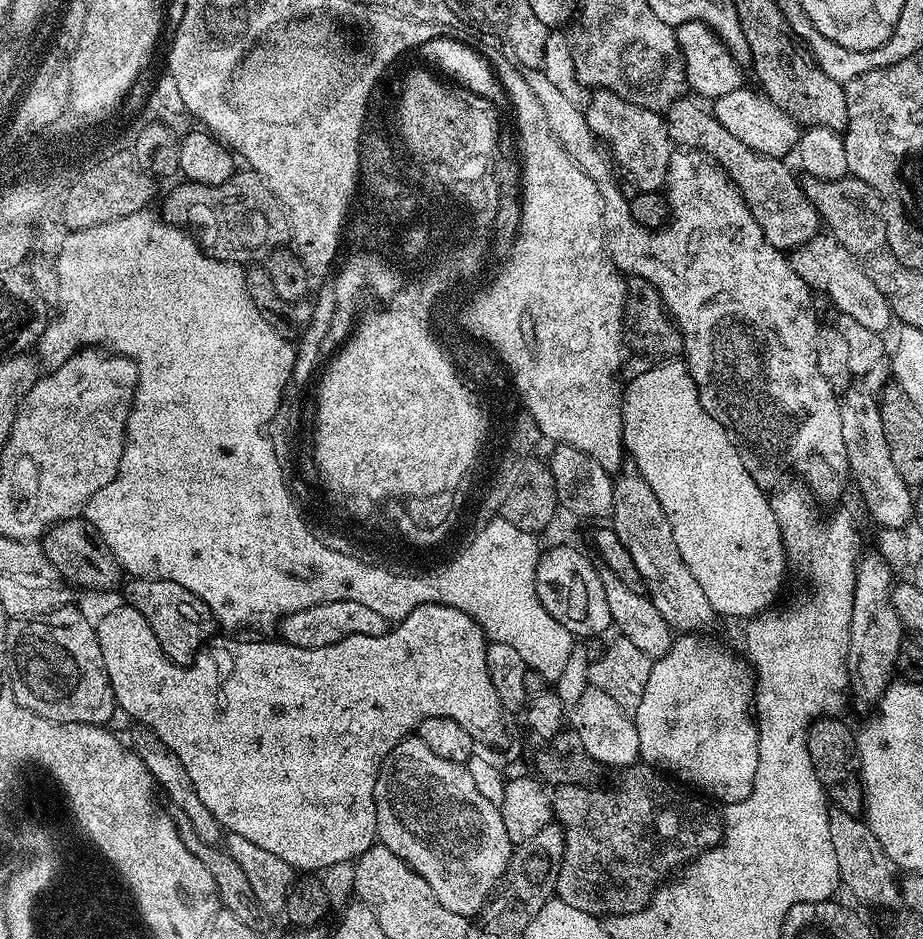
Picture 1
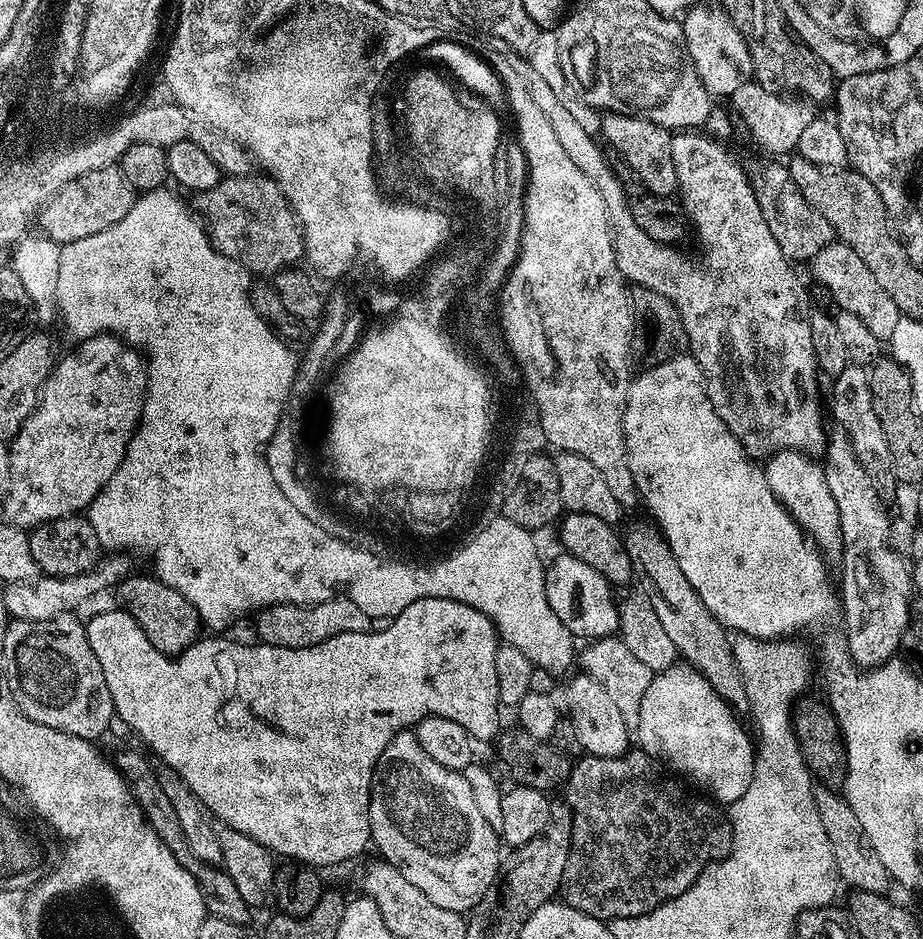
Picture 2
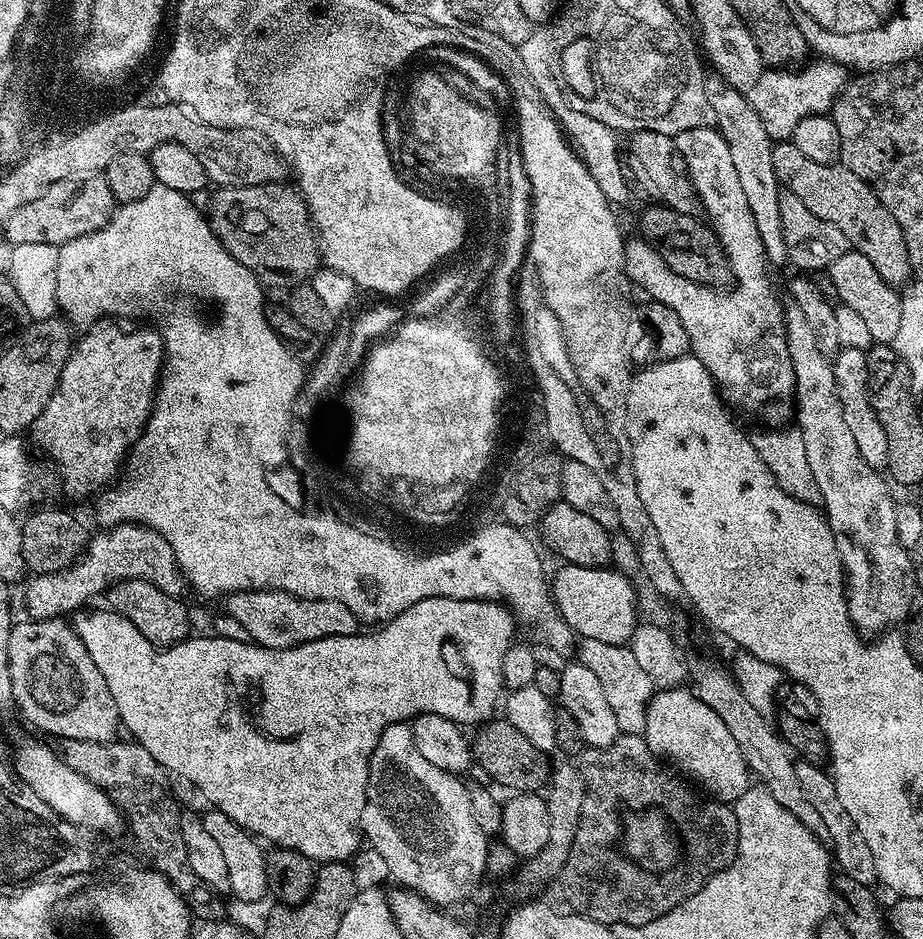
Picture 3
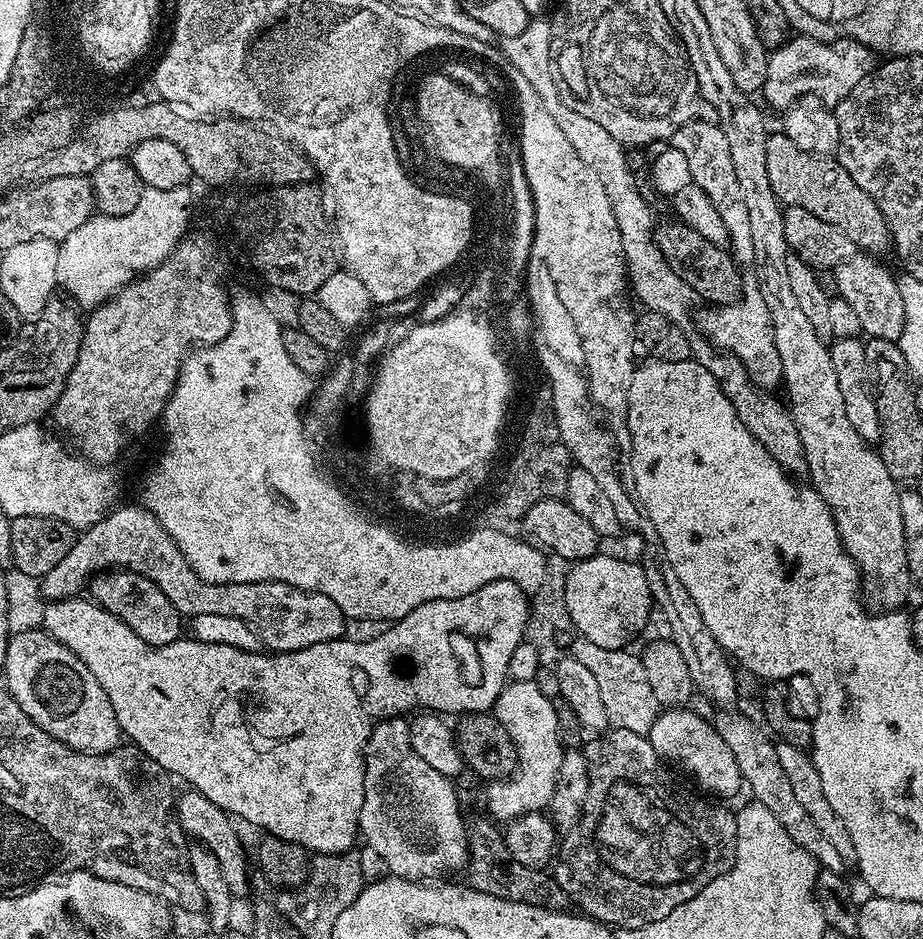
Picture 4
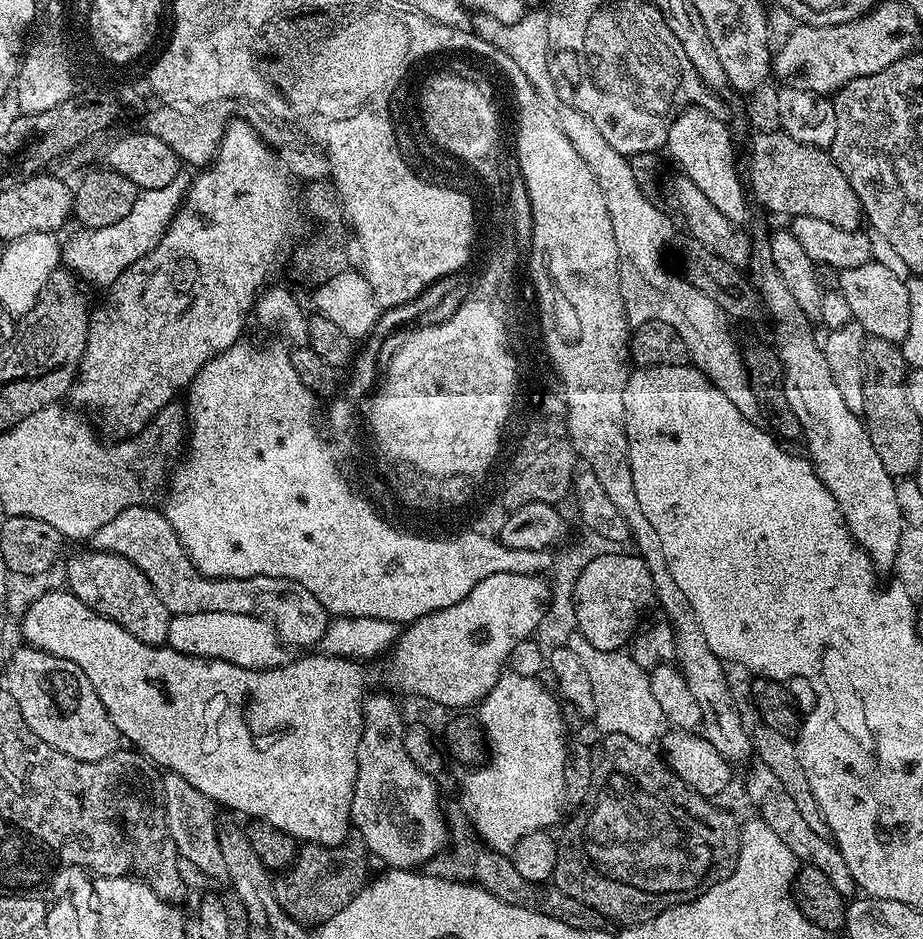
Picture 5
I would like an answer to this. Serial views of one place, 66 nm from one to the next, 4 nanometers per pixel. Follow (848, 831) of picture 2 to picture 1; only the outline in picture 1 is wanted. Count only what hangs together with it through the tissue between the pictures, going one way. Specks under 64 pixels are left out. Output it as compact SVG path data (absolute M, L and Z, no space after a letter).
M838 807L829 811L830 842L834 842L834 858L838 858L838 874L841 885L856 900L872 908L892 908L901 903L902 897L897 877L892 877L894 865L882 850L875 834L859 815L844 812Z

